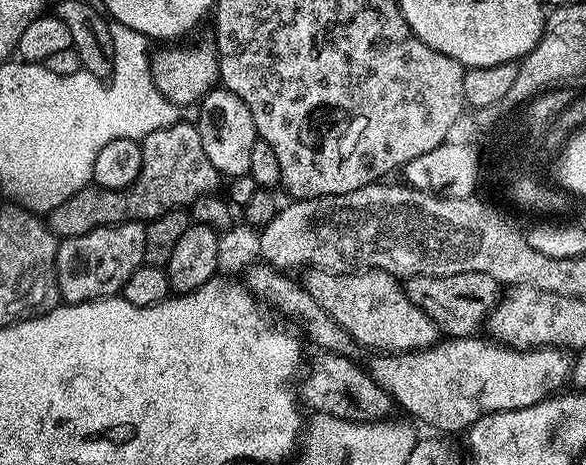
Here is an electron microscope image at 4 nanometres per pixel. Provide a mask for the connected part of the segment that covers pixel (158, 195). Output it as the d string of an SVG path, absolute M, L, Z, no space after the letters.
M177 121L175 125L152 131L142 138L142 166L140 175L136 175L136 183L123 189L87 187L76 191L72 199L64 199L60 207L51 209L48 224L54 236L59 239L79 237L88 235L88 231L125 221L145 223L173 209L186 209L197 197L215 192L219 188L220 175L200 144L197 124L190 122L189 125L188 121Z

